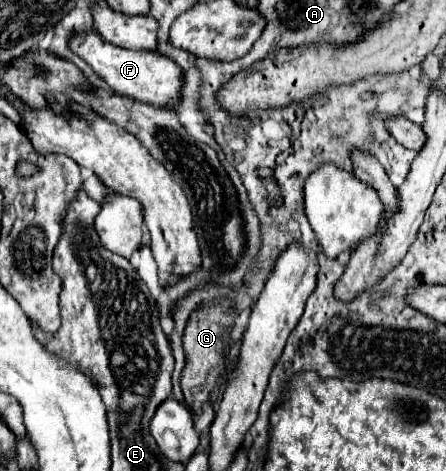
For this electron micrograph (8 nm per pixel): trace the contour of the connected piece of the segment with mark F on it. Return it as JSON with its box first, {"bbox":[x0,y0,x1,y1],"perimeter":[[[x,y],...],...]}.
{"bbox":[68,32,182,106],"perimeter":[[[76,32],[70,36],[68,46],[74,54],[84,58],[92,66],[92,70],[118,94],[130,96],[134,100],[140,100],[152,106],[164,106],[164,104],[172,106],[180,98],[182,70],[174,60],[166,56],[160,56],[150,50],[126,50],[126,48],[108,44],[96,32]]]}

